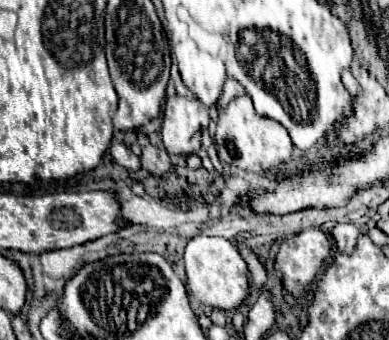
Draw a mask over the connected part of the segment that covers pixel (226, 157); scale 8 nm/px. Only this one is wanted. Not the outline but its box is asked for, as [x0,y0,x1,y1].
[215,94,293,174]

